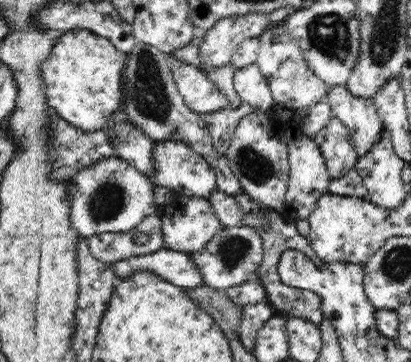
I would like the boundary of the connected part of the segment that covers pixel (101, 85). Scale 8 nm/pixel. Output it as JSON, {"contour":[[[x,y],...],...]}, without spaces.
{"contour":[[[70,29],[57,39],[48,60],[40,63],[40,74],[44,80],[44,95],[50,109],[62,119],[82,131],[106,129],[110,115],[121,110],[123,101],[123,71],[128,60],[127,53],[120,52],[106,37],[88,29]]]}

